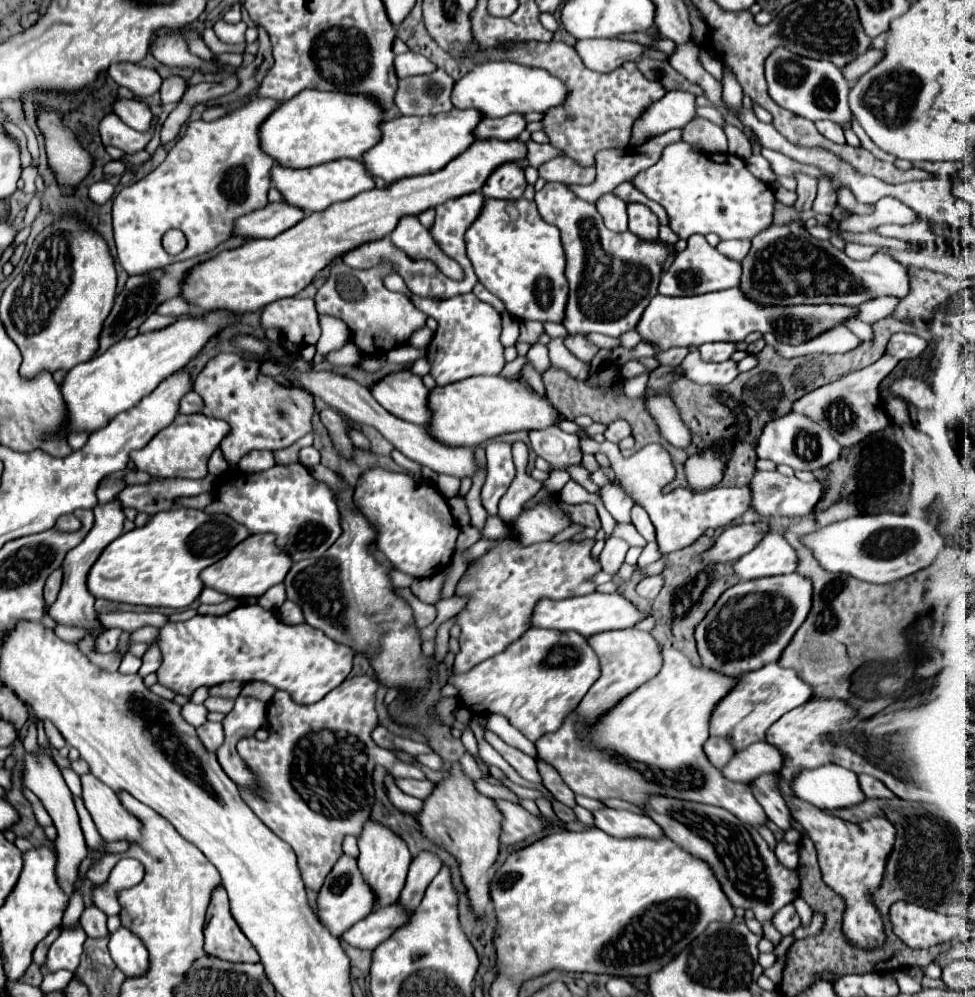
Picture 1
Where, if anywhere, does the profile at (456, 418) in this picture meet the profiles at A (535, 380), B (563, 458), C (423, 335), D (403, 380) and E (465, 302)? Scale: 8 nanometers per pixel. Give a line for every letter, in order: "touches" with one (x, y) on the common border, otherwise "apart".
A: touches (539, 393)
B: touches (541, 428)
C: apart
D: touches (428, 409)
E: touches (468, 377)

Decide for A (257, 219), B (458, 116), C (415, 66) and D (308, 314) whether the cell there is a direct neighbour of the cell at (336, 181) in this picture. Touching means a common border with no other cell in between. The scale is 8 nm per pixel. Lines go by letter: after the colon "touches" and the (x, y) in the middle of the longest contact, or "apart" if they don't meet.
A: touches (294, 206)
B: touches (366, 169)
C: apart
D: apart

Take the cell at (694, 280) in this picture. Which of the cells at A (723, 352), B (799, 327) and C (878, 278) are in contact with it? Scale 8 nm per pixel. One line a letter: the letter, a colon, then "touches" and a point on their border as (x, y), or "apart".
A: apart
B: touches (696, 294)
C: touches (740, 274)

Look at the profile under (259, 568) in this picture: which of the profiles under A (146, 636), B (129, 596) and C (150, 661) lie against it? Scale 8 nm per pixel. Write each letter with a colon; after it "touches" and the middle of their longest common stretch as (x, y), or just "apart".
A: apart
B: touches (218, 559)
C: apart

